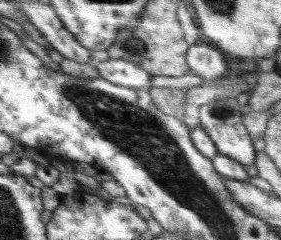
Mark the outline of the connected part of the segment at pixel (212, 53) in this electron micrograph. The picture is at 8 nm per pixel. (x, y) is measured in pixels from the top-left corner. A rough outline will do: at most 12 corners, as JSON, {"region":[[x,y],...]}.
{"region":[[203,38],[189,46],[191,74],[206,83],[228,76],[227,56]]}

